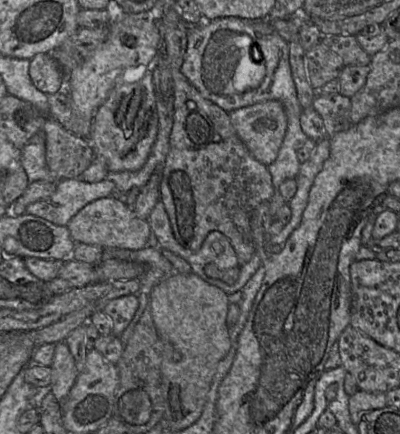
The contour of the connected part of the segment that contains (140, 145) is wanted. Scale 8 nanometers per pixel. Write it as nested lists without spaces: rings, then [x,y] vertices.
[[[139,65],[124,69],[119,76],[119,83],[92,119],[88,141],[93,148],[94,157],[104,160],[107,171],[138,171],[148,160],[158,128],[153,72],[146,65]]]

